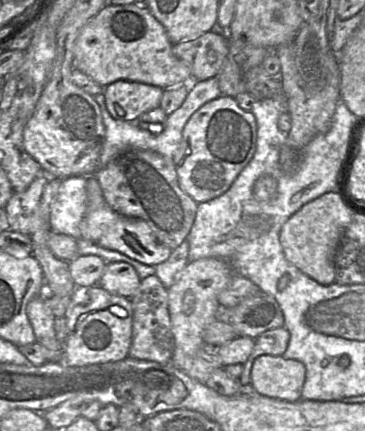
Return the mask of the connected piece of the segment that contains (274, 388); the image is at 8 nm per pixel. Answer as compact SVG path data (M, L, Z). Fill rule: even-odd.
M262 355L253 363L251 387L254 392L283 401L301 400L305 366L298 360Z

